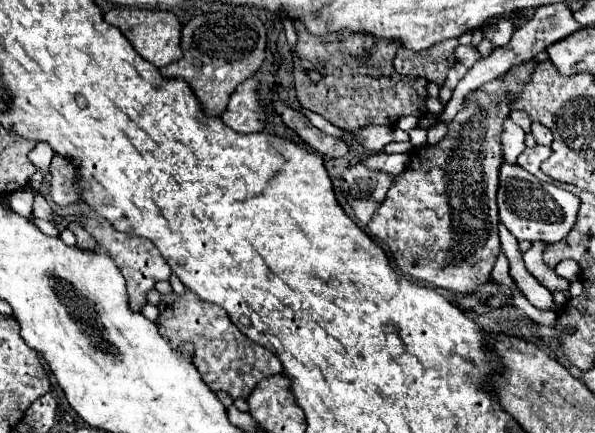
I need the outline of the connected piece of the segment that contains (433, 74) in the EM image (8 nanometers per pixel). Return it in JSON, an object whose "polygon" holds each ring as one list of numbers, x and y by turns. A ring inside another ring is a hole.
{"polygon":[[448,39,442,45,434,45,420,53,400,47,394,57,394,67,400,75,424,77,436,85,444,85,448,69,456,63,454,51,456,39]]}

